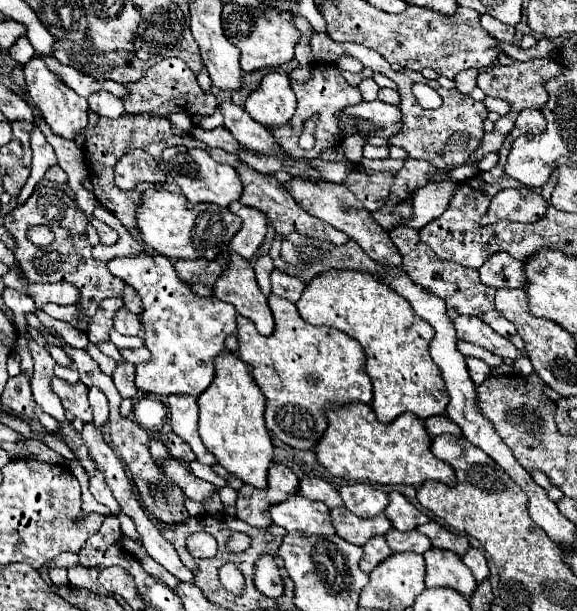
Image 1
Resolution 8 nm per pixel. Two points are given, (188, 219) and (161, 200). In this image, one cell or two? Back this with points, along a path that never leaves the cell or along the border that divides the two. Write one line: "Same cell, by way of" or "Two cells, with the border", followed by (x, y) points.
Same cell, by way of (173, 214)

